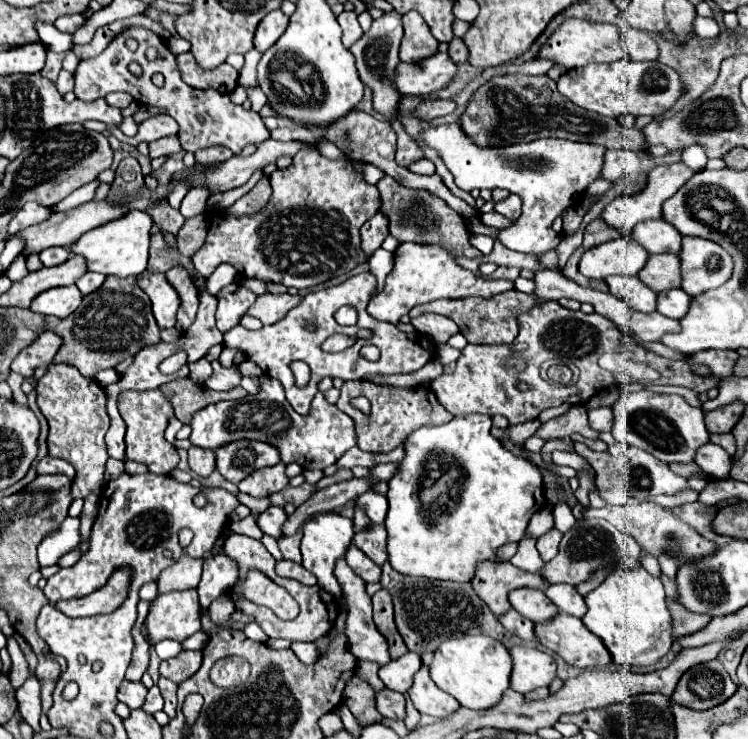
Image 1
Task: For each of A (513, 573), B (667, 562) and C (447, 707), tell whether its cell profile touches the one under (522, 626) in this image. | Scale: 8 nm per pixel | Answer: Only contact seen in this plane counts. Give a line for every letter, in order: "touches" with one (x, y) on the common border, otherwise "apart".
A: touches (503, 613)
B: apart
C: apart

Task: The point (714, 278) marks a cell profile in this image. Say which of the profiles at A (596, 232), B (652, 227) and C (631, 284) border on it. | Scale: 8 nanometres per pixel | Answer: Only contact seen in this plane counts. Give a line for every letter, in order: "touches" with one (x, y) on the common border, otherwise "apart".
A: apart
B: touches (680, 245)
C: apart

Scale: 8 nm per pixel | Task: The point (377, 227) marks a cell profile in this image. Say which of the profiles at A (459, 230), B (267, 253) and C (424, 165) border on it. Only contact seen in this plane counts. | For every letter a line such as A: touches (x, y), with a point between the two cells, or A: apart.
A: touches (387, 218)
B: touches (360, 235)
C: apart

